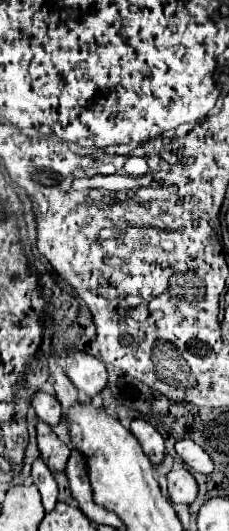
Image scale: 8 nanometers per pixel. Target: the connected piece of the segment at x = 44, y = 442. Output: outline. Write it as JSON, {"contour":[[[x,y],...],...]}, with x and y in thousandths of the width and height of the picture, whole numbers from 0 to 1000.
{"contour":[[[170,795],[162,798],[162,832],[170,832],[170,851],[188,870],[214,878],[223,889],[284,889],[293,881],[293,863],[310,855],[301,840],[266,832],[223,802]]]}

